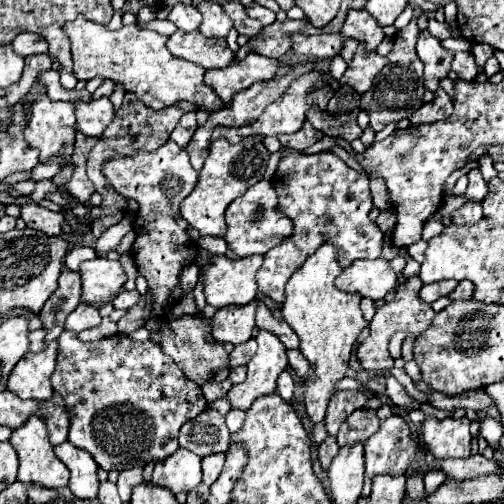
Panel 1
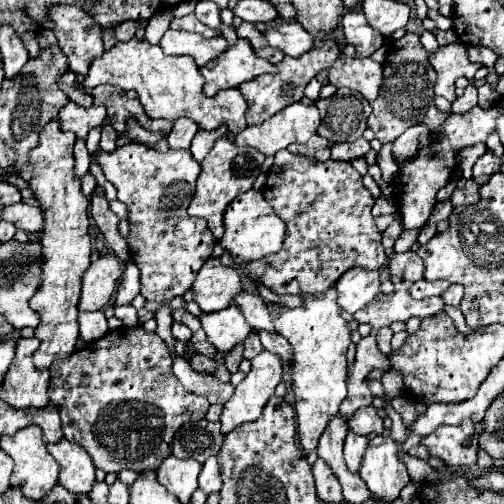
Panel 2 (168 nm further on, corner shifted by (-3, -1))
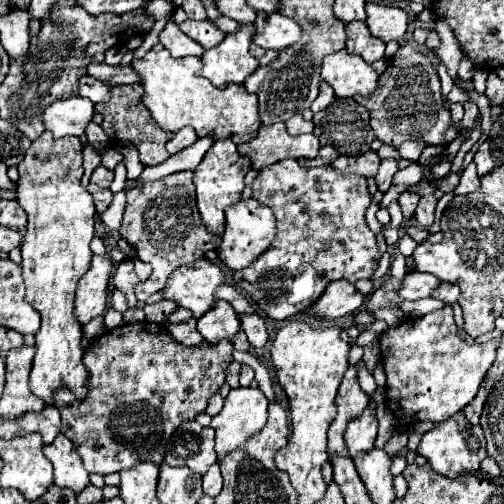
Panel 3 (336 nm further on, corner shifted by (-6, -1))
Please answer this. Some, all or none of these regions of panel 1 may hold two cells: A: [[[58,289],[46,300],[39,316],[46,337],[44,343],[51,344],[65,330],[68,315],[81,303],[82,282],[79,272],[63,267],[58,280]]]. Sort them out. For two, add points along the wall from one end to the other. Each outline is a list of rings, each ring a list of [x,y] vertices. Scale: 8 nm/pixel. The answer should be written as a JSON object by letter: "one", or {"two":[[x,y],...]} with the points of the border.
{"A":"one"}

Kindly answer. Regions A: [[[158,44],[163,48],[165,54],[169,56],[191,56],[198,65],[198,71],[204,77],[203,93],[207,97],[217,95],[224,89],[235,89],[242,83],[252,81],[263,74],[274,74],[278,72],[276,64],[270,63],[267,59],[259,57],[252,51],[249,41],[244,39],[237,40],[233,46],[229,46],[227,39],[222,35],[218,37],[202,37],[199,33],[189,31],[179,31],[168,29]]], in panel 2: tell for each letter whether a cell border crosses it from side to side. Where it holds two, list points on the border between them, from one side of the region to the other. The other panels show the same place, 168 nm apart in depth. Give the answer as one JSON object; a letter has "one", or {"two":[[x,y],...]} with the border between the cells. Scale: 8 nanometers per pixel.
{"A":{"two":[[230,46],[226,51],[198,68]]}}

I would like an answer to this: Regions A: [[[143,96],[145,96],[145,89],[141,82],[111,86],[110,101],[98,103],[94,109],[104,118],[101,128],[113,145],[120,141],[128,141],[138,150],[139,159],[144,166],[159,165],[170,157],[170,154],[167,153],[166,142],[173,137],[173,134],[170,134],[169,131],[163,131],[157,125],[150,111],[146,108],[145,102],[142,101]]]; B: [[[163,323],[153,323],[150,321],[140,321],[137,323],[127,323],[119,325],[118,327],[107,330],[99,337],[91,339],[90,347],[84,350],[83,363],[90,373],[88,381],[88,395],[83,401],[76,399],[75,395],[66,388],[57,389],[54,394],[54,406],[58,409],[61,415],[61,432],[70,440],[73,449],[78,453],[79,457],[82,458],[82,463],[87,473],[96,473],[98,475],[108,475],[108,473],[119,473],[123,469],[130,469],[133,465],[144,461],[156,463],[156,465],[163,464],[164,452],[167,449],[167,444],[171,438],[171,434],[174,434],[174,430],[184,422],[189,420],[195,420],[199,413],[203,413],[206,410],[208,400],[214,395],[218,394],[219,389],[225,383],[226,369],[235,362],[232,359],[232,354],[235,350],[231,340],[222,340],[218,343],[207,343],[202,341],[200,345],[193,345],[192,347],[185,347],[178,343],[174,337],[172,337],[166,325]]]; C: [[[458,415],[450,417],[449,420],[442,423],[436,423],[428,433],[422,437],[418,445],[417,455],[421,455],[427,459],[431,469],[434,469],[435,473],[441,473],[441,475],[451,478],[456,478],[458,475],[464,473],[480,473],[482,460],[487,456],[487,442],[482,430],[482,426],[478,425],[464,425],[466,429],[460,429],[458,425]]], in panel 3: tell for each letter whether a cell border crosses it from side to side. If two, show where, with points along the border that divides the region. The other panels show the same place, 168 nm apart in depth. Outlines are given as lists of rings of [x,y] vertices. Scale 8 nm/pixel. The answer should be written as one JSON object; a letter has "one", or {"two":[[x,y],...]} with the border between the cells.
{"A":"one","B":"one","C":"one"}

